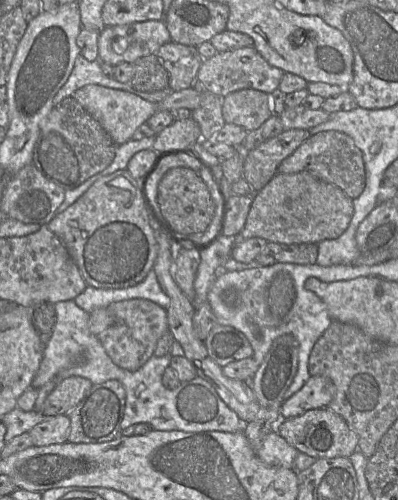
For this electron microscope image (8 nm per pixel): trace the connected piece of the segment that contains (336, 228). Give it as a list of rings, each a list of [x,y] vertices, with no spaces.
[[[277,173],[261,190],[253,194],[250,211],[238,238],[257,237],[280,244],[319,243],[341,236],[348,228],[353,213],[353,199],[337,186],[309,173]]]

